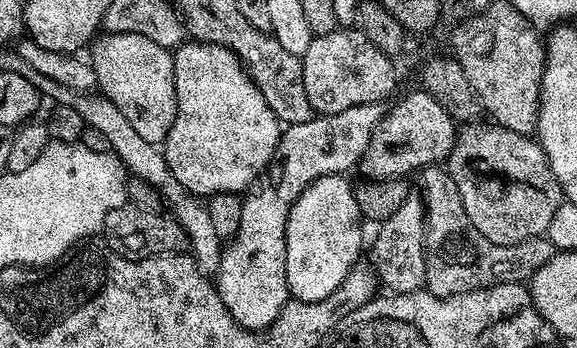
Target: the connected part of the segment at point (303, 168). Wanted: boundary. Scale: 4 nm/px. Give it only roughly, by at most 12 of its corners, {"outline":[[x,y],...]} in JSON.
{"outline":[[381,102],[281,132],[243,194],[216,291],[244,329],[290,300],[284,232],[319,177],[355,170]]}

